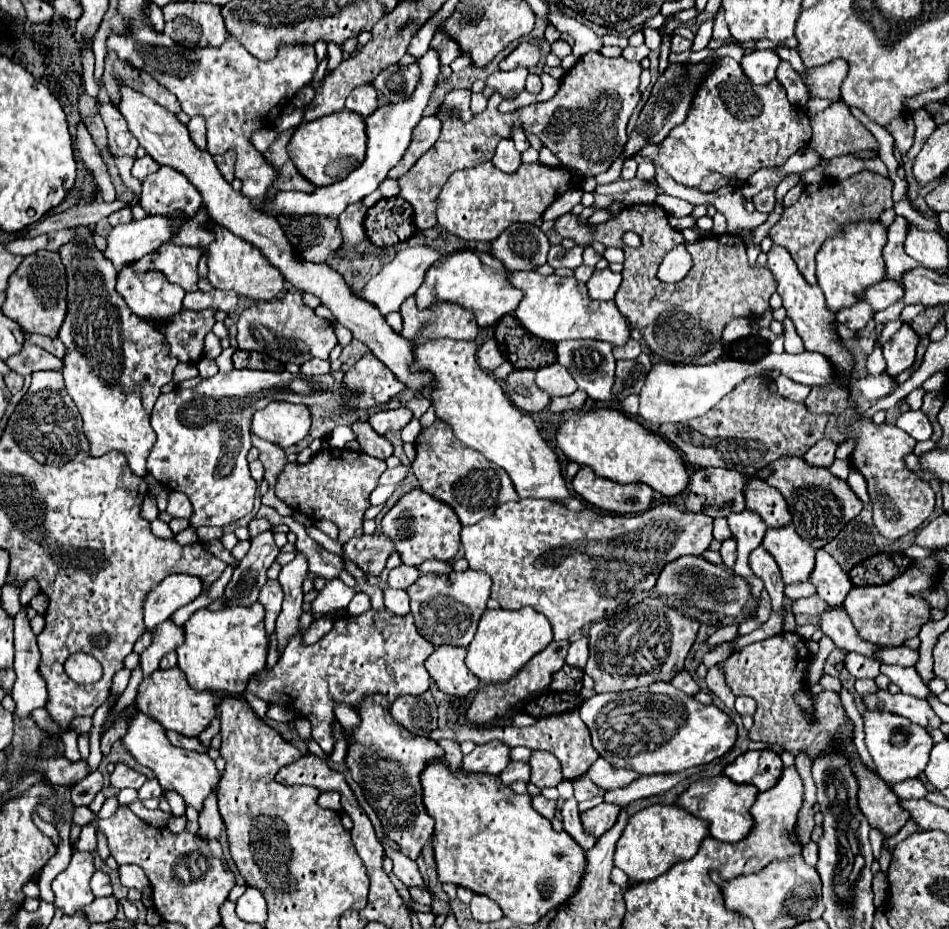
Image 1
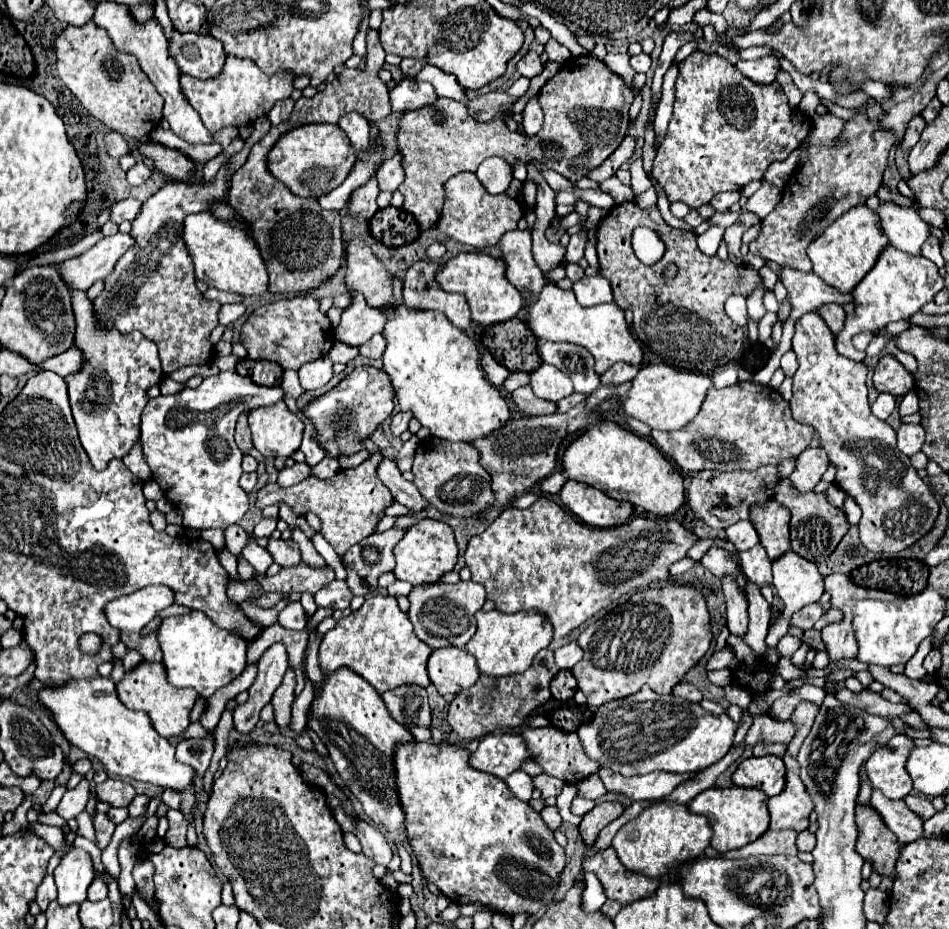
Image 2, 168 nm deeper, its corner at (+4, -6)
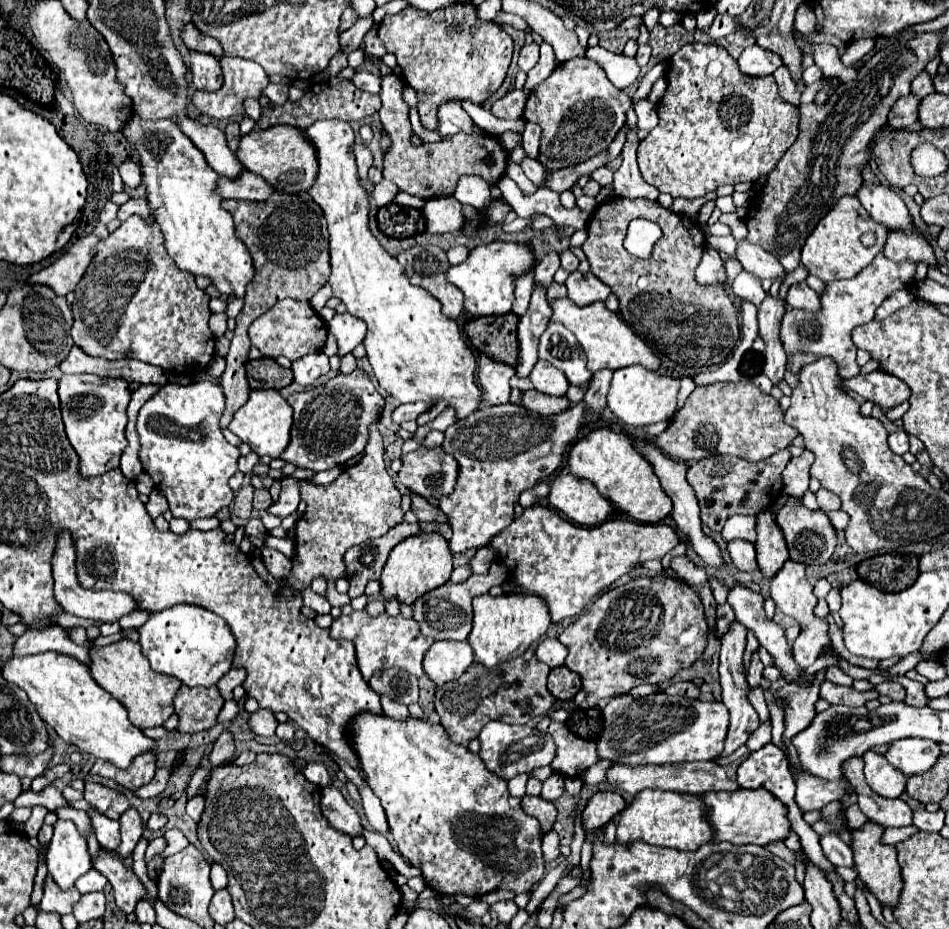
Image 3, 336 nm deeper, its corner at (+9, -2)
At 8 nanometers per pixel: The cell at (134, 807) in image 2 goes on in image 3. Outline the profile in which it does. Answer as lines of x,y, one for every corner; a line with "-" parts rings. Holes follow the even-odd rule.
128,808
120,816
118,822
120,822
120,832
122,832
122,844
118,846
118,854
128,856
134,850
134,846
138,844
138,840
142,838
144,824
142,824
142,818
140,818
138,810
134,810
134,808

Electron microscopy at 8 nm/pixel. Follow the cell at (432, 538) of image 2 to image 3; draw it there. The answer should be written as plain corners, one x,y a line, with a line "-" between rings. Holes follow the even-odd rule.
420,532
416,536
410,536
398,544
384,566
384,572
380,576
382,594
384,598
396,596
400,602
412,604
418,596
426,594
428,590
434,590
450,580
452,574
452,552
448,548
448,540
438,532

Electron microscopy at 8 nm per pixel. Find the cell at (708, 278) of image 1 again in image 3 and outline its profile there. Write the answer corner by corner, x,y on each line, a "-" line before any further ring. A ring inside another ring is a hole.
614,196
602,202
592,214
588,222
588,240
584,242
582,250
588,262
592,260
592,274
608,284
612,294
618,296
624,322
656,354
664,354
682,366
706,368
724,362
738,344
740,326
734,304
724,304
724,290
720,290
720,284
704,286
694,278
694,270
702,258
702,248
698,224
688,216
674,214
656,200
630,200
-
634,218
648,218
662,228
664,236
654,246
650,260
638,260
622,246
626,228

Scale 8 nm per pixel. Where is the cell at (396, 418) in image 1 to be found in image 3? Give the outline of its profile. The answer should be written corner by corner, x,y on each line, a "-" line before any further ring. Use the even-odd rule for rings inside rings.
412,402
412,404
400,404
394,412
392,412
392,420
394,424
402,424
404,420
416,420
418,414
422,414
424,410
428,410
430,404
422,404
422,402

